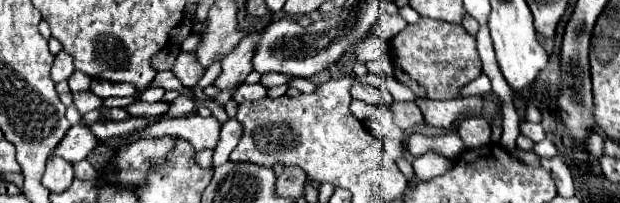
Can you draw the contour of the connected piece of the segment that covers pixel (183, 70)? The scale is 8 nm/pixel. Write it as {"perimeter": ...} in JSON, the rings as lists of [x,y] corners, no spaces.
{"perimeter":[[[179,53],[177,63],[171,69],[175,73],[175,77],[185,85],[185,87],[193,87],[201,77],[203,77],[203,67],[195,61],[195,53]]]}

